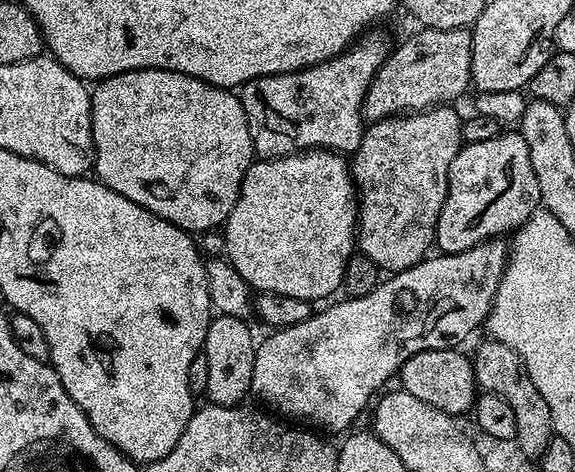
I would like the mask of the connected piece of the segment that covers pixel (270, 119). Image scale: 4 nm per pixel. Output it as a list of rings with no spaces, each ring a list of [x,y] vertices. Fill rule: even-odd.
[[[373,29],[362,34],[348,51],[341,52],[334,59],[316,63],[314,67],[305,67],[301,71],[288,71],[285,75],[268,75],[247,81],[239,88],[239,98],[243,105],[243,113],[247,117],[254,152],[262,159],[282,159],[284,155],[295,155],[299,151],[314,149],[338,153],[357,151],[367,126],[367,120],[361,114],[363,97],[375,73],[387,62],[390,54],[391,43],[388,43],[377,29]]]

